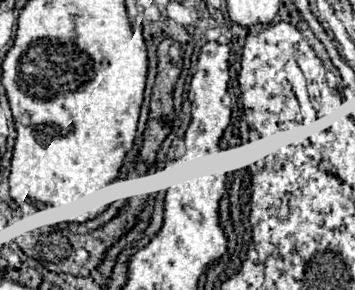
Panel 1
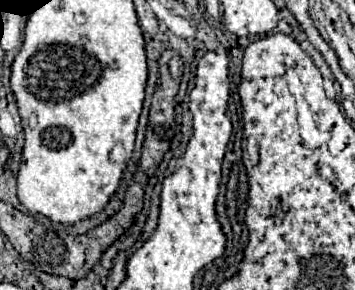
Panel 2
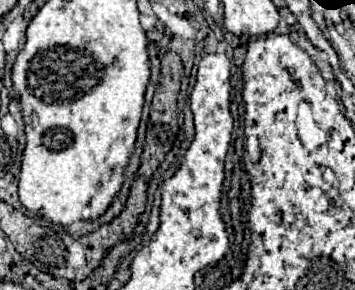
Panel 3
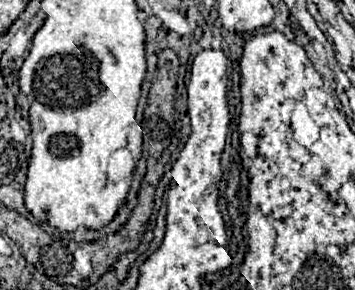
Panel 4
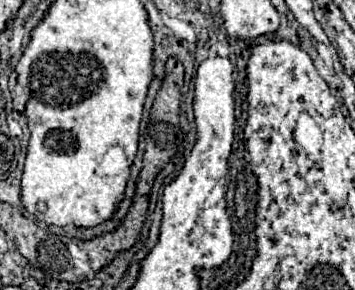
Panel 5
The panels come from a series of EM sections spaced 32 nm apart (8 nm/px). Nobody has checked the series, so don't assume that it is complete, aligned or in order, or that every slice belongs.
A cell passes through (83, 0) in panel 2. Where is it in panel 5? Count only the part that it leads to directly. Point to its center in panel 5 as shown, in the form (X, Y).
(87, 70)

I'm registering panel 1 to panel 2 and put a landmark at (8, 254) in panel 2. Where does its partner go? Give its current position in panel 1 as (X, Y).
(13, 253)

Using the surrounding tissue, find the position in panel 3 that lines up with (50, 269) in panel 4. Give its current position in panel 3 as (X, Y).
(45, 264)

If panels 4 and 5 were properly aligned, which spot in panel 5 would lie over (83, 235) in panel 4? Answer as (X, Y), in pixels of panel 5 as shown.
(78, 230)

